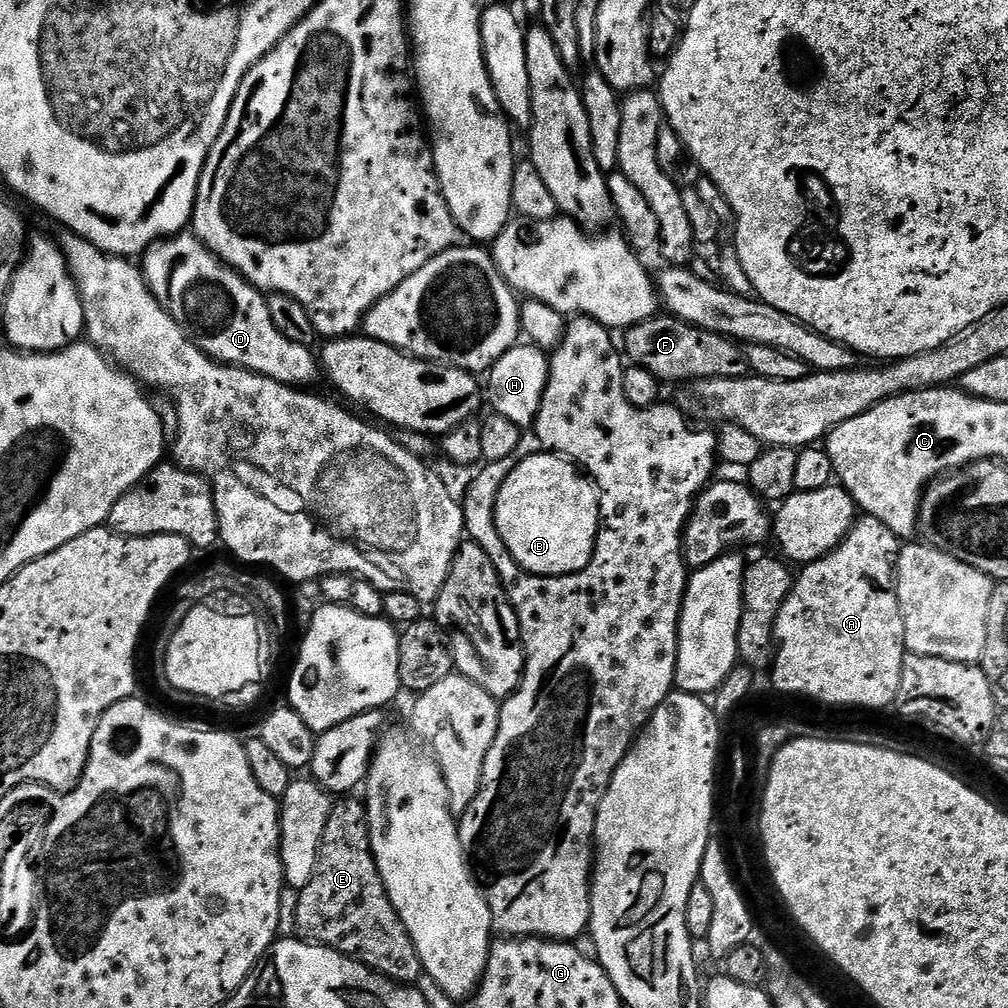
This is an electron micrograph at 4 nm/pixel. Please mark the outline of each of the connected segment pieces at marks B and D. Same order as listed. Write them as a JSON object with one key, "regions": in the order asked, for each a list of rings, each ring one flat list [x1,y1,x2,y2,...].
{"regions":[[[540,452,538,455,531,455,530,458,520,460,518,466,503,480,503,484,499,488,498,498,495,500,495,522,506,548,510,550,511,556,515,558,520,568,536,576,569,576,571,573,580,572,589,565,593,550,596,548,597,534,601,522,599,492,596,490,593,481,586,477,571,459,557,453]],[[177,234,161,239,142,256,142,271,148,290,172,315,177,328,181,328,207,356,219,360,221,364,231,364,233,368,246,368,249,372,257,372,279,384,312,386,308,384,314,383,316,375,321,375,322,372,317,353,298,342,290,342,290,338,286,338,286,334,282,334,282,330,274,326,274,318,270,318,265,293,255,288,239,272,229,268,223,260,218,259,194,234,183,235]]]}

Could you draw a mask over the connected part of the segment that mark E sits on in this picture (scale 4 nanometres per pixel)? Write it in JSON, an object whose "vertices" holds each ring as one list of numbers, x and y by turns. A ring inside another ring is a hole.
{"vertices":[[340,798,332,805,332,813,322,834,314,878,310,878,310,886,299,889,295,935,301,940,332,948,343,956,361,960,363,964,398,984,412,986,422,975,418,950,414,946,412,935,406,930,390,902,390,894,382,882,380,868,372,856,368,810,359,799,352,799,356,798]]}

